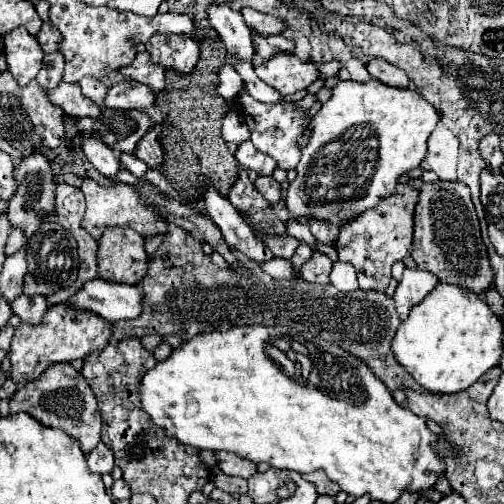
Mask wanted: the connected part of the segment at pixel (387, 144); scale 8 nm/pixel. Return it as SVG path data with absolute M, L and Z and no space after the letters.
M373 77L365 83L339 81L333 87L333 97L323 103L321 111L313 117L311 141L307 143L297 165L297 179L287 189L285 203L289 211L295 219L317 217L331 221L333 225L341 225L357 217L359 211L375 207L377 199L393 195L397 179L403 173L421 165L427 153L427 139L437 127L439 119L439 111L417 91L389 87Z

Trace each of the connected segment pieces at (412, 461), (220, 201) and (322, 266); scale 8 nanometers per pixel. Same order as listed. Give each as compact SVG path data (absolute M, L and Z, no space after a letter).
M245 325L245 327L229 327L227 331L207 331L199 333L189 341L183 341L177 349L171 351L171 355L165 361L159 361L151 371L147 371L139 385L137 385L137 395L141 401L141 411L149 415L149 419L157 425L163 427L169 437L177 437L185 445L193 445L197 449L211 449L211 451L233 451L253 463L269 463L273 467L281 469L293 469L299 473L311 473L315 469L325 469L329 479L333 479L345 493L353 497L361 497L365 493L371 495L371 499L379 499L383 503L393 503L399 499L403 489L409 491L421 491L421 489L431 489L435 485L437 475L445 471L445 463L433 453L431 443L437 439L425 425L425 419L411 413L409 409L399 407L387 387L373 375L373 371L353 357L349 351L343 351L341 347L333 343L325 343L323 339L317 339L315 335L305 335L299 331L293 331L291 327L283 325Z
M207 187L201 193L201 203L211 221L221 229L229 247L243 251L249 259L255 261L267 261L273 257L273 253L267 251L263 243L253 235L251 227L245 225L245 221L241 219L237 209L229 203L229 199L217 193L215 187Z
M313 251L311 259L303 263L301 277L311 283L329 283L329 271L331 271L331 259L325 253Z

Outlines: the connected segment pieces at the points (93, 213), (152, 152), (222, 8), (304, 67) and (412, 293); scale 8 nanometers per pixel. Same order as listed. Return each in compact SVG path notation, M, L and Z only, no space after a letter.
M85 177L83 179L83 185L81 185L81 191L85 195L85 201L87 201L87 209L85 209L85 217L81 221L81 227L93 237L93 239L99 239L103 229L109 227L109 225L127 225L131 229L135 229L137 233L141 233L143 237L151 237L151 235L159 235L159 233L167 233L167 225L165 221L149 207L145 207L139 199L139 195L133 191L131 185L115 185L111 189L105 189L101 185L97 185L93 179Z
M153 127L143 135L141 143L137 143L135 155L137 155L141 161L145 161L151 169L155 169L155 167L161 165L161 161L163 161L163 151L161 151L161 145L159 145L159 141L157 141L157 135L155 135Z
M213 5L209 7L209 25L219 33L227 51L233 57L243 59L243 61L255 59L251 33L239 11L233 11L227 5Z
M277 53L269 61L257 65L255 73L267 85L281 91L281 95L291 95L319 79L319 63L303 61L293 53Z
M405 269L403 279L399 281L397 289L395 289L395 303L397 303L397 313L401 315L401 319L405 321L409 317L409 311L421 303L421 299L439 283L437 277L433 277L433 273L429 271L421 271L421 269Z

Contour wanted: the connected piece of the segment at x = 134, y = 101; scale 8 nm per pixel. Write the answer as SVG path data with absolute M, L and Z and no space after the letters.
M123 81L109 87L109 93L105 97L105 105L113 109L137 109L147 111L155 105L157 93L153 87L147 87L137 81Z

